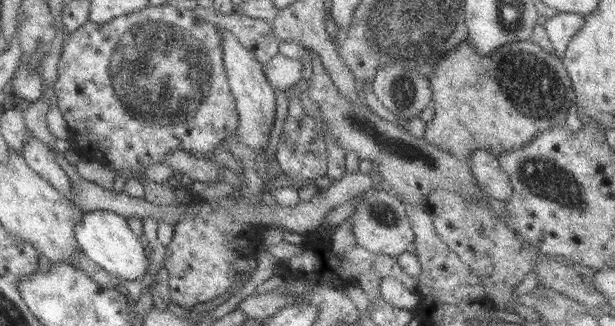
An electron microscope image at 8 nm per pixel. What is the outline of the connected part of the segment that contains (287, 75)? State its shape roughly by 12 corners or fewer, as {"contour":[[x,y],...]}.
{"contour":[[278,53],[263,66],[285,91],[303,81],[303,63]]}

